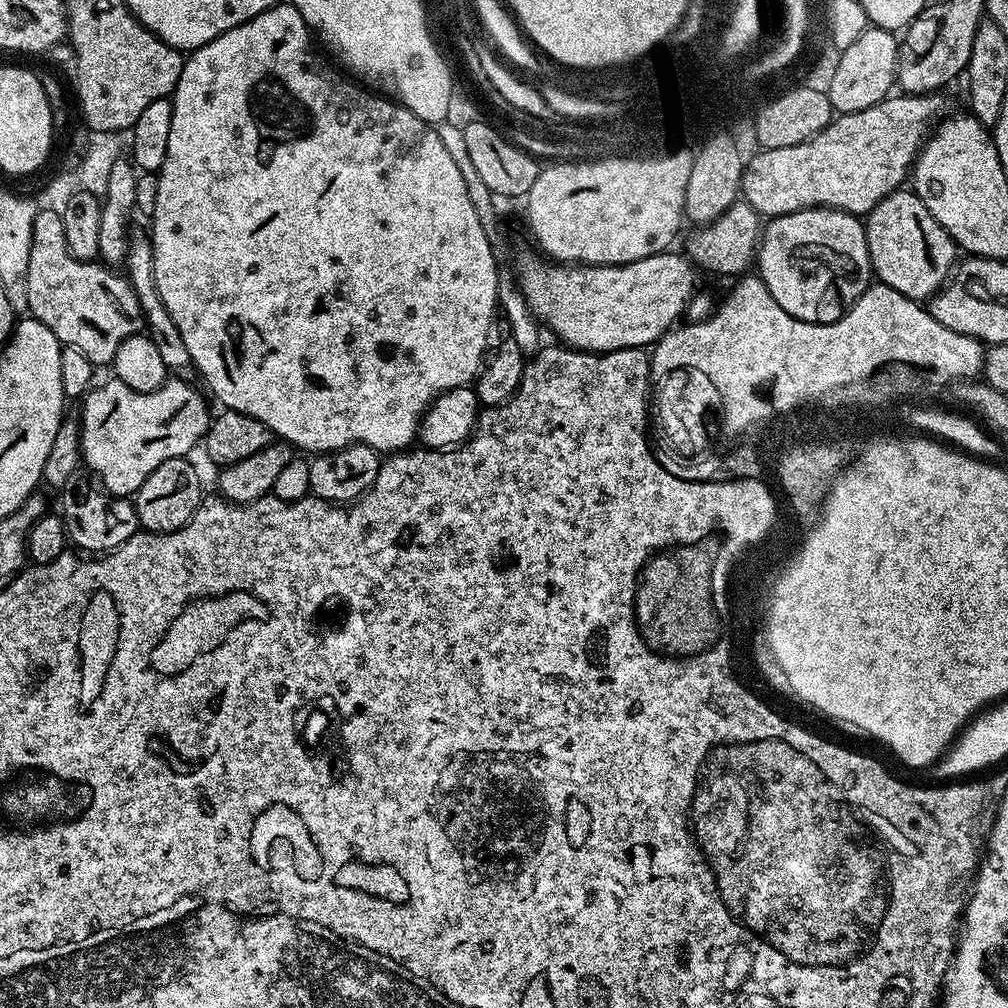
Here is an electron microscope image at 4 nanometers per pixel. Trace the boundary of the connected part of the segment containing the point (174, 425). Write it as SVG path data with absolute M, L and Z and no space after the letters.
M169 378L164 385L153 392L139 392L126 386L121 380L109 379L109 384L93 387L83 397L84 413L78 416L80 425L80 451L83 463L94 475L105 492L111 496L131 497L162 466L162 462L170 462L170 458L187 457L192 447L203 441L210 423L208 404L204 401L205 393L188 384L184 378Z

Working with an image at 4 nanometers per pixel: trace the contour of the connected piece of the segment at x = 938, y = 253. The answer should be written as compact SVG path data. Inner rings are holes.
M897 190L882 198L867 213L864 233L875 279L917 302L927 301L944 287L958 260L950 234L911 190Z

